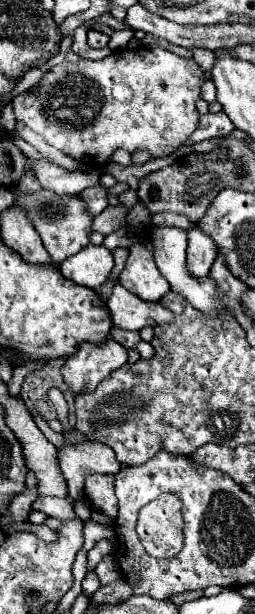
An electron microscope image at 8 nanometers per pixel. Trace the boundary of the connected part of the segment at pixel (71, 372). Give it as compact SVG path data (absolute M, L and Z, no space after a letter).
M108 336L108 340L100 346L84 342L74 356L66 360L62 366L64 382L70 386L72 394L94 392L94 388L110 376L112 370L124 366L128 362L128 354L124 346Z

